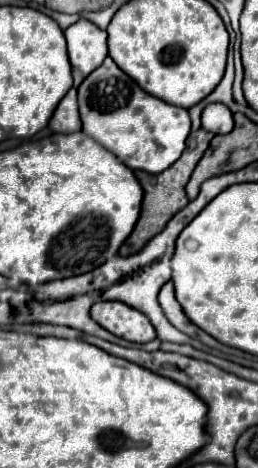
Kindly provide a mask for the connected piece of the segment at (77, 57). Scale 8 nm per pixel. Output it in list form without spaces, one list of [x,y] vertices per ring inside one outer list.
[[[78,20],[66,32],[66,42],[70,44],[70,64],[74,76],[74,88],[82,84],[82,80],[94,72],[104,58],[108,56],[106,32],[88,20]]]

